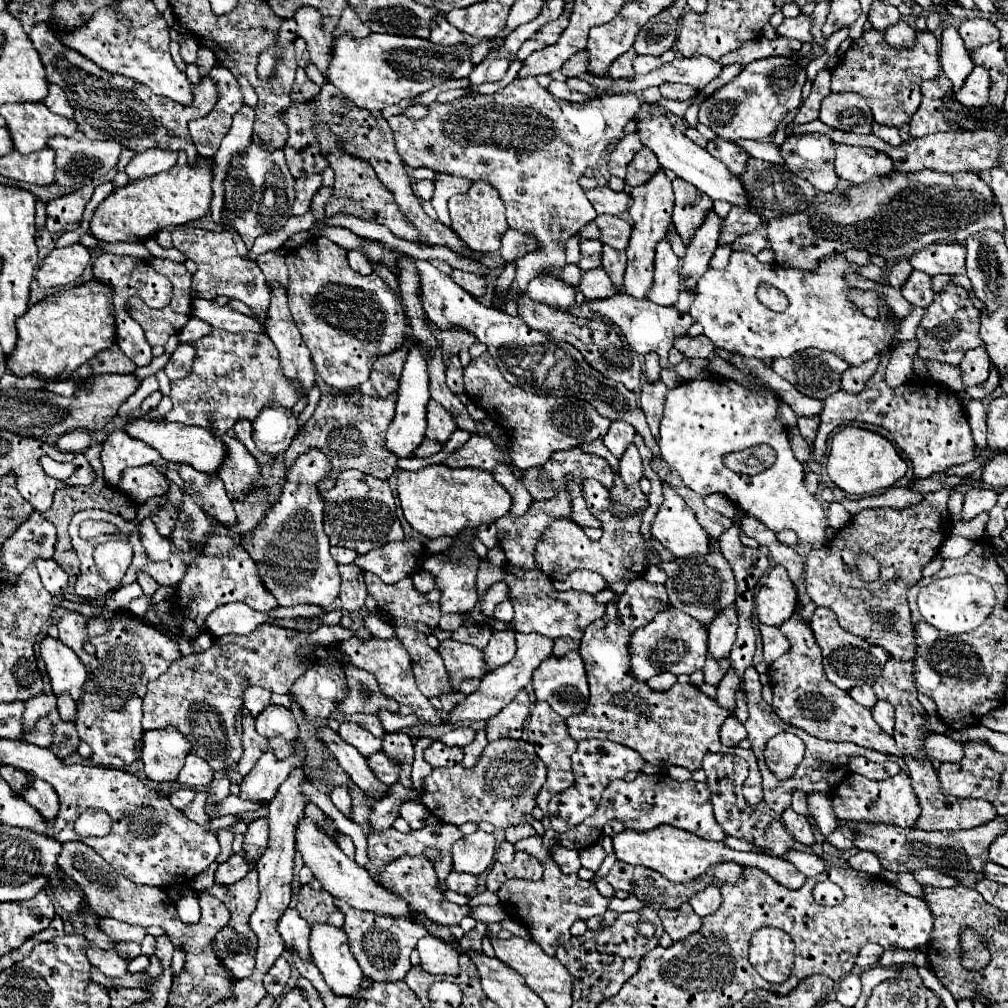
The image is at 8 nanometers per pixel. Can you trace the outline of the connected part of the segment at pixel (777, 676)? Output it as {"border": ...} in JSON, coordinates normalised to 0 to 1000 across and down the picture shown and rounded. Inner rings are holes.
{"border":[[[791,594],[789,608],[773,624],[783,634],[785,644],[783,644],[783,648],[775,650],[769,658],[765,658],[763,666],[761,666],[763,674],[765,674],[765,682],[767,682],[767,705],[779,717],[801,723],[801,727],[811,733],[844,735],[848,739],[868,743],[872,747],[896,751],[896,745],[888,739],[888,733],[884,729],[876,727],[876,723],[872,723],[872,719],[864,711],[864,705],[860,701],[848,697],[840,686],[834,686],[820,674],[820,670],[816,666],[816,658],[814,658],[813,640],[807,632],[807,624],[803,622],[803,616],[795,610],[793,594]],[[805,693],[807,693],[807,701],[805,699],[801,701],[801,697]]]}

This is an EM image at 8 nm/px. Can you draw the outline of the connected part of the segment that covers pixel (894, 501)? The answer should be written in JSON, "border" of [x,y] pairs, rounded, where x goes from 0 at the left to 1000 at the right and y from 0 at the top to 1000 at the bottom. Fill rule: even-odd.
{"border":[[[884,483],[880,489],[874,489],[874,491],[864,491],[864,493],[856,493],[852,497],[834,497],[836,503],[840,503],[840,507],[844,511],[848,511],[850,507],[854,505],[862,505],[862,503],[888,503],[888,505],[894,505],[894,503],[900,503],[900,501],[908,501],[912,499],[912,495],[916,497],[918,491],[914,489],[908,489],[900,483]]]}

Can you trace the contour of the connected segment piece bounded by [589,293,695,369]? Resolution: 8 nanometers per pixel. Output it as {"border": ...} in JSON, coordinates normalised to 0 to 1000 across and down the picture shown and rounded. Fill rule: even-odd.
{"border":[[[614,291],[614,293],[608,293],[604,297],[584,299],[584,301],[586,301],[588,311],[594,311],[594,313],[602,314],[606,320],[610,320],[618,328],[618,332],[622,334],[622,338],[624,338],[624,342],[630,350],[636,350],[636,352],[652,350],[658,366],[666,366],[662,350],[668,344],[668,338],[672,334],[678,334],[682,330],[682,326],[689,320],[684,311],[676,311],[670,305],[656,305],[656,303],[650,303],[642,297],[622,295],[622,291]]]}

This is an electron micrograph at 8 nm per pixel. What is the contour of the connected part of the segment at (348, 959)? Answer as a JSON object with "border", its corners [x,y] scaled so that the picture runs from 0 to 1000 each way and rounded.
{"border":[[[330,918],[309,920],[309,947],[322,975],[336,989],[350,989],[360,977],[360,965],[346,943],[344,928]]]}

